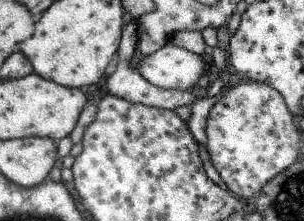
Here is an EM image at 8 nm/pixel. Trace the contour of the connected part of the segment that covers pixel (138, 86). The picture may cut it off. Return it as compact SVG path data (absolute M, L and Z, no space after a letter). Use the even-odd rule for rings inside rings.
M132 19L126 24L121 34L121 41L118 49L118 58L116 58L116 66L114 72L106 78L106 88L110 95L133 102L146 105L147 107L158 107L161 109L171 109L172 111L178 106L191 106L202 96L202 89L195 88L190 91L180 91L178 89L163 89L156 85L150 84L132 65L132 54L136 52L138 44L138 23Z

